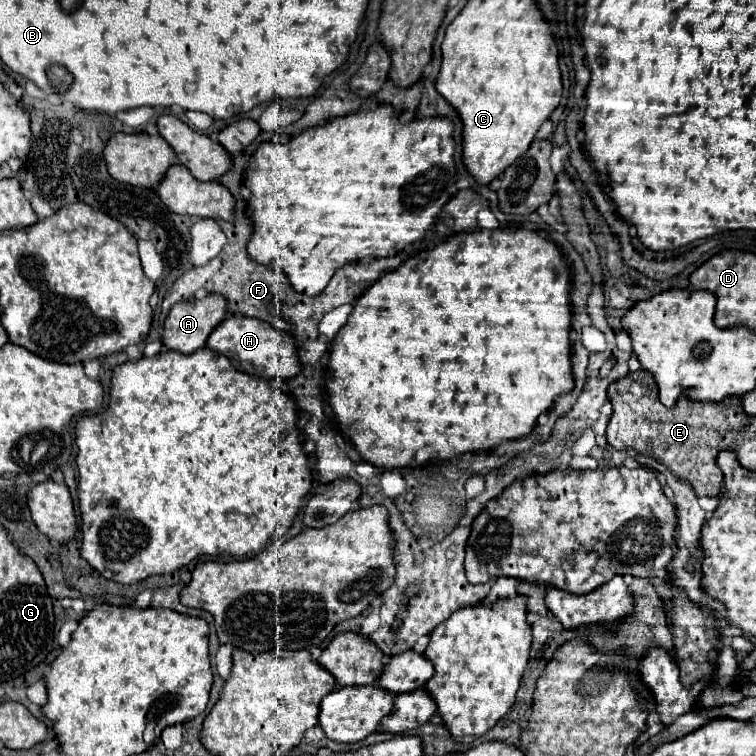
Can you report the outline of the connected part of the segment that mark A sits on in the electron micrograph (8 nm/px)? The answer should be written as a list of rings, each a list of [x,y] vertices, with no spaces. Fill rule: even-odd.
[[[208,294],[202,300],[186,300],[186,302],[174,304],[164,322],[164,334],[162,334],[164,348],[176,350],[182,354],[196,352],[198,348],[202,348],[206,344],[206,338],[210,336],[210,332],[224,320],[226,314],[228,314],[226,300],[222,300],[222,296],[214,296],[214,294]]]

